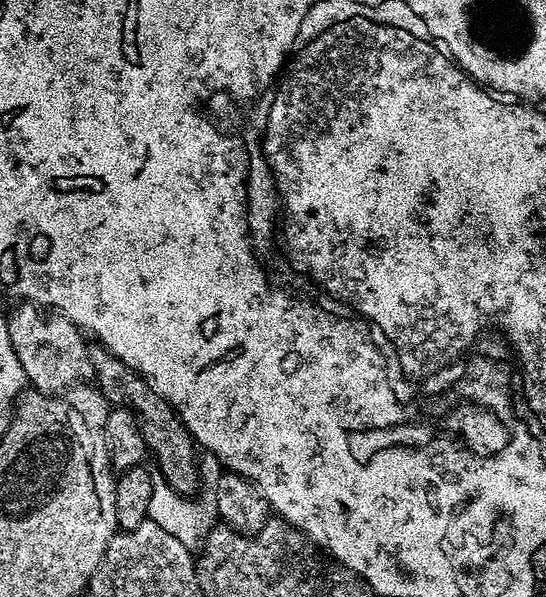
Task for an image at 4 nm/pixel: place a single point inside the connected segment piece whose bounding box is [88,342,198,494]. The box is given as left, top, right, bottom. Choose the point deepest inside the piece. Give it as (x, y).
(166, 438)

